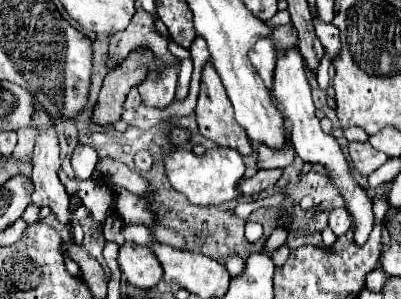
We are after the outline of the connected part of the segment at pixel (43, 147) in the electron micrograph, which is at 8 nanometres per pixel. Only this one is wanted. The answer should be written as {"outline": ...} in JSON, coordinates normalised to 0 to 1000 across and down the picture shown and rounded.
{"outline":[[[90,368],[85,375],[85,415],[90,428],[100,435],[100,455],[90,468],[90,488],[85,488],[85,522],[80,522],[80,575],[75,575],[75,602],[85,615],[85,642],[80,642],[80,682],[90,682],[95,696],[105,689],[120,689],[140,736],[160,756],[175,749],[175,656],[160,629],[160,615],[150,609],[145,595],[145,575],[150,575],[150,495],[145,495],[145,462],[140,462],[140,441],[135,441],[135,408],[130,395],[110,375],[110,368]]]}

